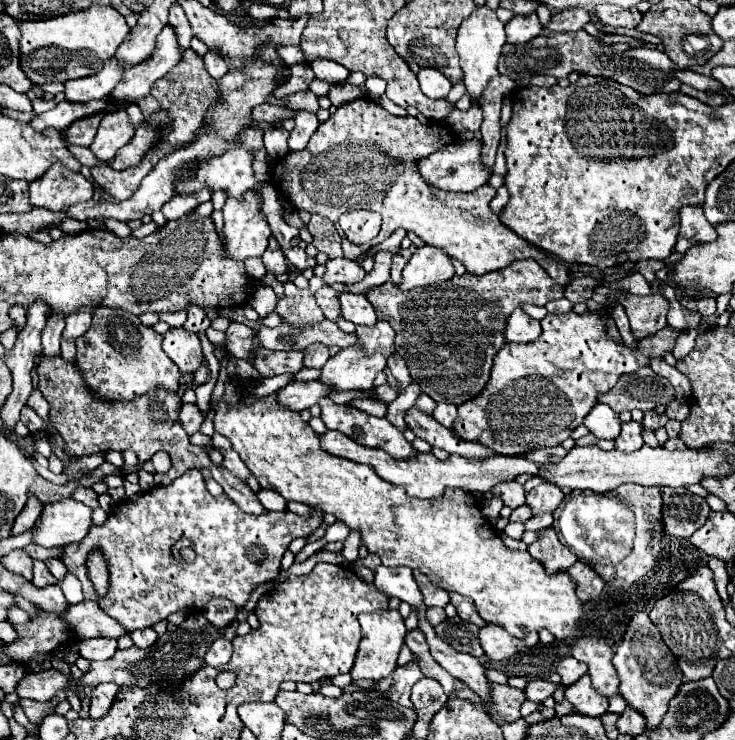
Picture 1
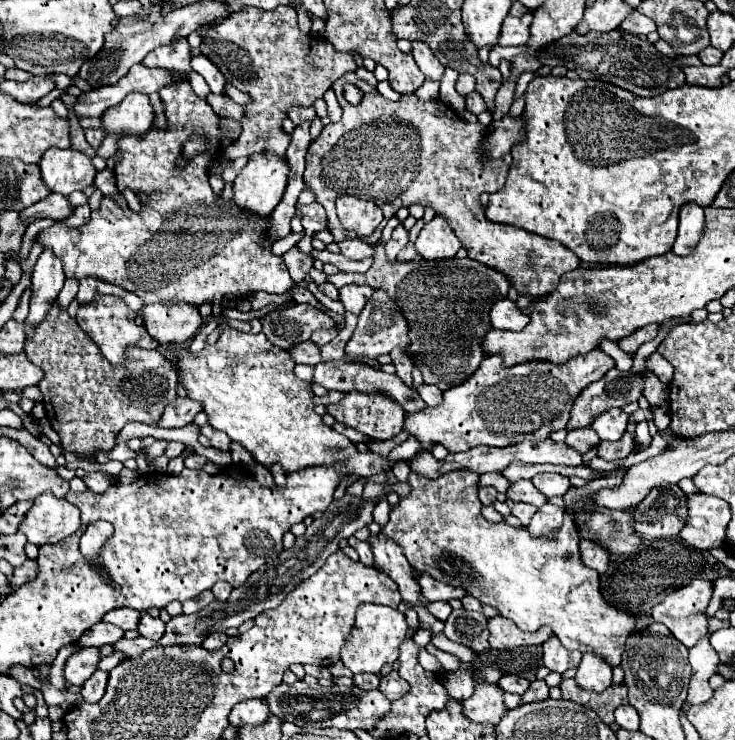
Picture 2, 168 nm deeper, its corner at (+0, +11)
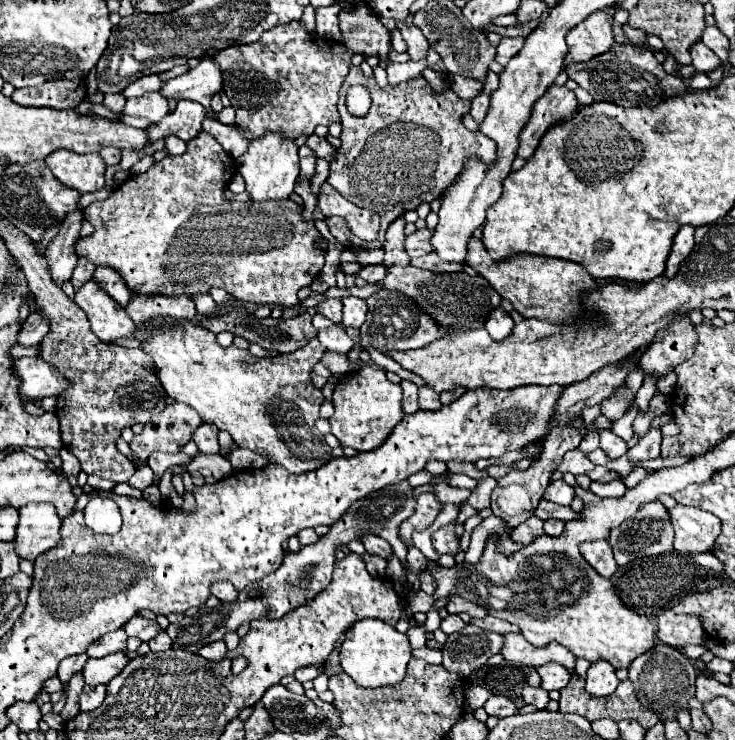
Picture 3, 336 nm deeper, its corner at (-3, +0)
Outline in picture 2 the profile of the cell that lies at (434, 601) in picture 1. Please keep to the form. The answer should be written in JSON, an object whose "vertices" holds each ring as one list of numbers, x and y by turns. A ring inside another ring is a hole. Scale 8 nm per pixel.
{"vertices":[[420,573,418,577,418,583,422,587,422,595,428,599,428,601,448,601,448,599,460,599,466,595,464,589,460,587,452,587,452,585,446,585,446,583,440,583,440,581,434,581,430,575,426,573]]}

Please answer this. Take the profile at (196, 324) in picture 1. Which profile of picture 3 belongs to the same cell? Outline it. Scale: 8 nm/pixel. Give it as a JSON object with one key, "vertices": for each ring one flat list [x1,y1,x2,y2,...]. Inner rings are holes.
{"vertices":[[201,294,201,296,193,296,193,302,195,302,195,308,199,312,199,316,209,316,215,312,217,304,213,302,213,298,209,294]]}

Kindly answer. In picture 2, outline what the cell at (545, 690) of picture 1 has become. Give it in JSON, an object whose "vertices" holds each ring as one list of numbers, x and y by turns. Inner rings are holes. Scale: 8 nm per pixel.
{"vertices":[[504,675,498,685,508,691,508,693,518,693,518,695,524,695,524,691,530,687,530,681,524,679,524,677,518,677,518,675]]}

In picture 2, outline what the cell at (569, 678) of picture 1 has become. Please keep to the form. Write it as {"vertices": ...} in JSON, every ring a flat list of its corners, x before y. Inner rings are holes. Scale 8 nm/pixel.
{"vertices":[[554,634,544,643,542,663,544,663,550,671,564,673,566,669,578,667,578,665,580,665,580,659,582,659,582,653,580,653,580,651,568,651,568,649,564,649,562,643,558,641,558,637]]}

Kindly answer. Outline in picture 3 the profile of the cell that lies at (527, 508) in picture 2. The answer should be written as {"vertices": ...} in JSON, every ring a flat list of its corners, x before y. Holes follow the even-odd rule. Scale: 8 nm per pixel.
{"vertices":[[531,516,527,522,523,522,523,524,521,524,517,530,513,530,513,532,515,532,515,538,517,538,517,540,523,540,525,544,529,544,529,542,533,542,537,536,543,534,543,520],[531,524,537,524,537,528,533,530],[539,526,541,526,541,528,539,528]]}

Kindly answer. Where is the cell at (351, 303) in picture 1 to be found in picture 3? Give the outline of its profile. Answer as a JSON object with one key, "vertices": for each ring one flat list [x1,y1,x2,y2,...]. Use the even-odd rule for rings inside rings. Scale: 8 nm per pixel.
{"vertices":[[343,298,343,326,345,328,359,328,365,322,367,304,361,298]]}

